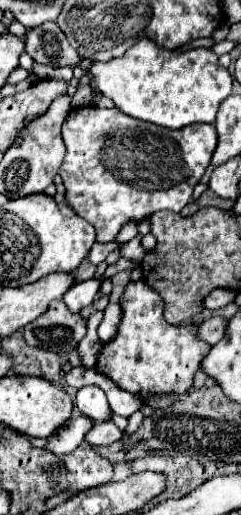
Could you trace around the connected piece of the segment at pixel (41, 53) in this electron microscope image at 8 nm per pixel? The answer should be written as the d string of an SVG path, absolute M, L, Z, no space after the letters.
M44 22L26 34L26 52L40 64L50 64L54 68L66 68L80 64L80 54L72 50L64 32L56 22Z

